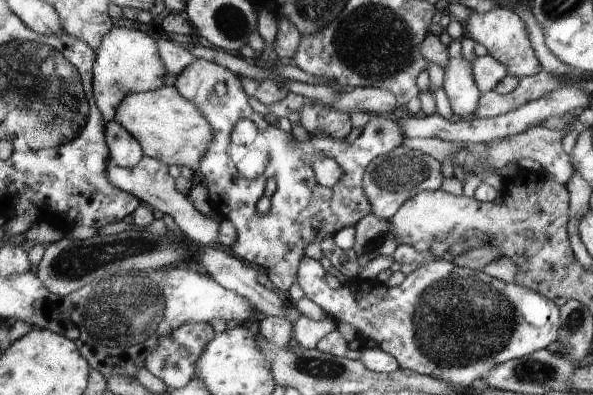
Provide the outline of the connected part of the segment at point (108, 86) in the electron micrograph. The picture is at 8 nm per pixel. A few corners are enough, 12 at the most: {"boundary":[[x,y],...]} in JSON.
{"boundary":[[114,27],[94,59],[94,100],[115,119],[131,93],[163,86],[147,30]]}

